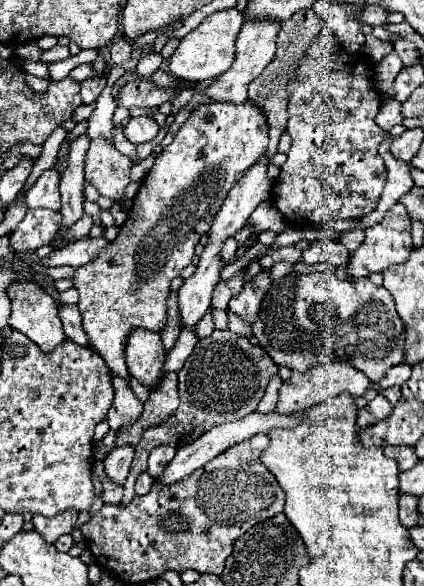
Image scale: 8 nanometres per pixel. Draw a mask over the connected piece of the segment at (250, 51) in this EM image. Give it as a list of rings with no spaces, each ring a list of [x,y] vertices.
[[[245,22],[239,36],[237,36],[237,50],[235,50],[235,60],[229,70],[225,70],[221,76],[215,78],[211,86],[207,86],[205,96],[211,102],[231,102],[231,104],[243,104],[247,102],[247,86],[253,78],[257,78],[265,66],[273,60],[275,56],[275,36],[279,32],[277,22]]]

